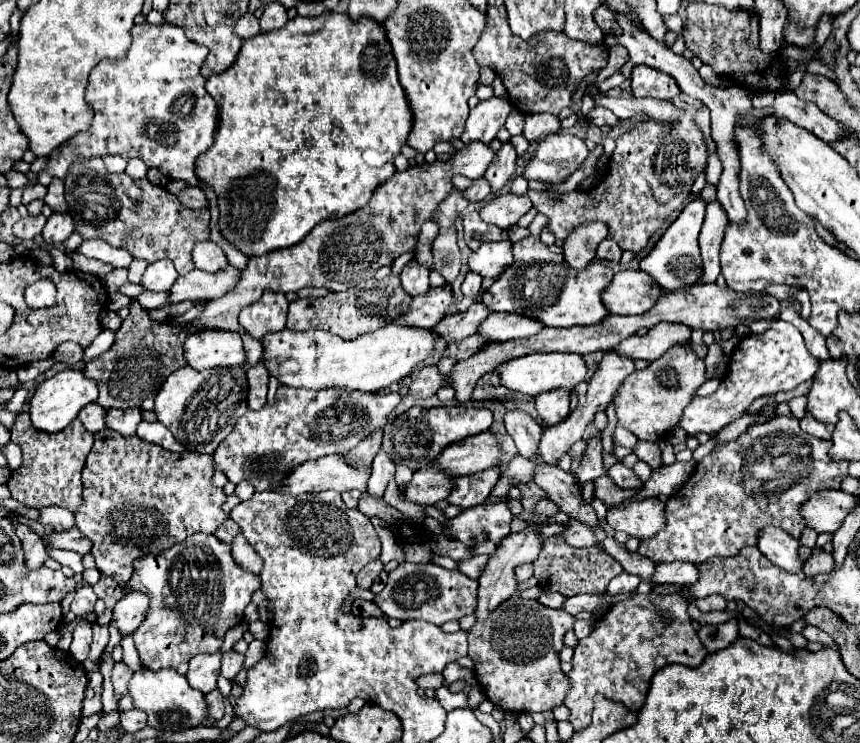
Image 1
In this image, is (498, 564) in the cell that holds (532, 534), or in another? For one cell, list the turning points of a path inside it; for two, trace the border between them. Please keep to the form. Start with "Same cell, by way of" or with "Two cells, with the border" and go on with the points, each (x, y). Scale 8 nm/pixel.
Same cell, by way of (519, 554)

